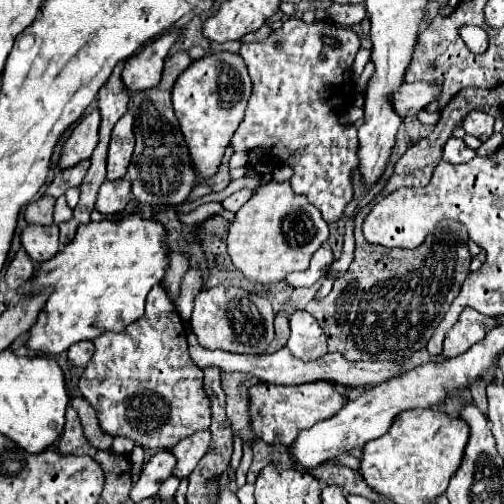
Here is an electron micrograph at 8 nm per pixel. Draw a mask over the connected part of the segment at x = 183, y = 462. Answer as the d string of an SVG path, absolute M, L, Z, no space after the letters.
M209 430L197 432L197 434L177 442L177 446L171 448L171 452L177 456L177 466L175 466L173 474L179 478L187 478L195 470L199 460L205 456L209 444L211 444L211 432Z

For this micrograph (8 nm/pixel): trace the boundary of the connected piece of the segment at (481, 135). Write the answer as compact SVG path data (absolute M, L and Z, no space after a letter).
M473 112L463 120L463 128L467 134L473 134L481 142L485 142L493 134L493 122L495 122L493 116L489 116L485 112Z

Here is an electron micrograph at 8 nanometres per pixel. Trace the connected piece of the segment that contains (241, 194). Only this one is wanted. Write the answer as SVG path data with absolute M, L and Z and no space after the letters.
M243 188L243 190L237 190L237 192L233 192L231 196L227 196L225 200L223 200L223 206L227 208L227 210L231 210L231 212L235 212L235 210L239 210L249 198L251 198L251 190L247 190L247 188Z

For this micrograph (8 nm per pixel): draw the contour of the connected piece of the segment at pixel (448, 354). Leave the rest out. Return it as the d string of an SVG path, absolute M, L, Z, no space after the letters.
M465 308L457 320L457 324L445 334L445 342L443 342L443 356L445 358L453 358L465 350L469 350L475 342L479 342L485 332L493 326L497 326L499 322L495 322L489 316L483 316L481 312L473 310L473 308Z

